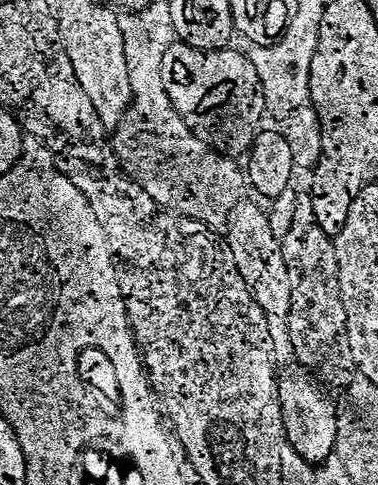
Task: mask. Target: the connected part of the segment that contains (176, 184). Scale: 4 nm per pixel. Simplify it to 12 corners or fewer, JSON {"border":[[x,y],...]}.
{"border":[[124,26],[131,108],[113,146],[160,207],[226,228],[234,158],[177,113],[175,29]]}

